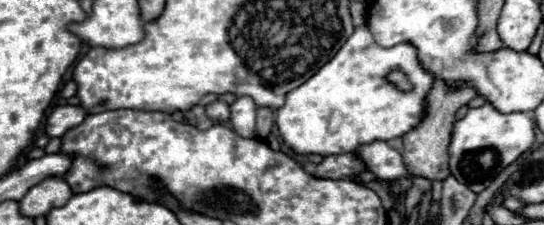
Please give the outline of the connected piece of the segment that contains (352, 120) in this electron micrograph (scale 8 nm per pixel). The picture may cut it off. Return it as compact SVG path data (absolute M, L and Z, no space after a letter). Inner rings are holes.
M356 27L344 47L316 73L308 83L286 95L284 107L276 111L276 125L296 153L340 155L356 151L374 141L390 141L406 135L424 119L424 99L432 89L434 75L428 73L418 59L418 51L410 43L384 49L374 43L368 27ZM402 71L410 83L410 91L398 89L388 75Z

